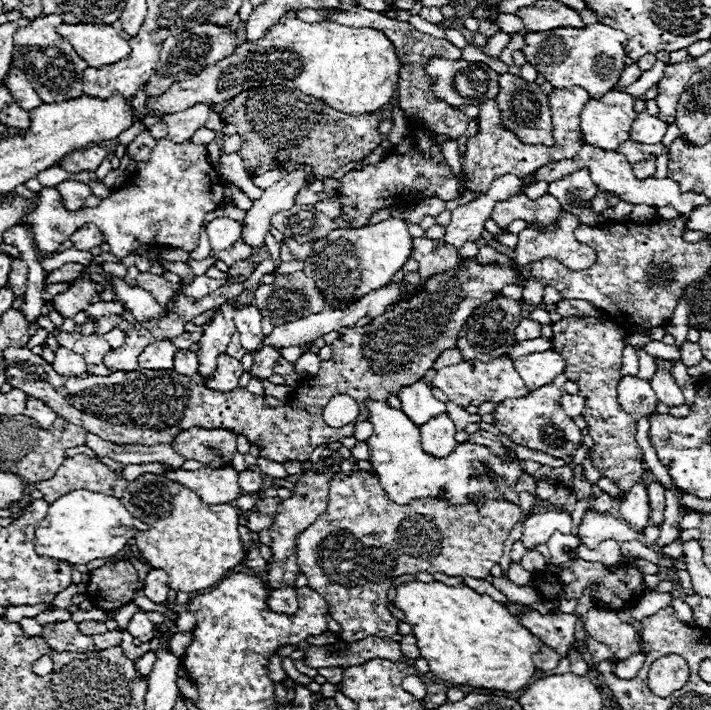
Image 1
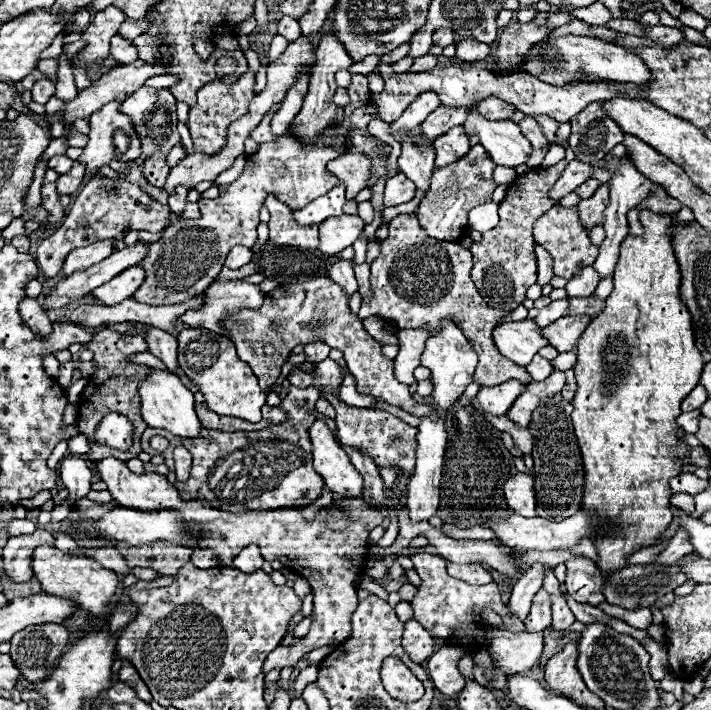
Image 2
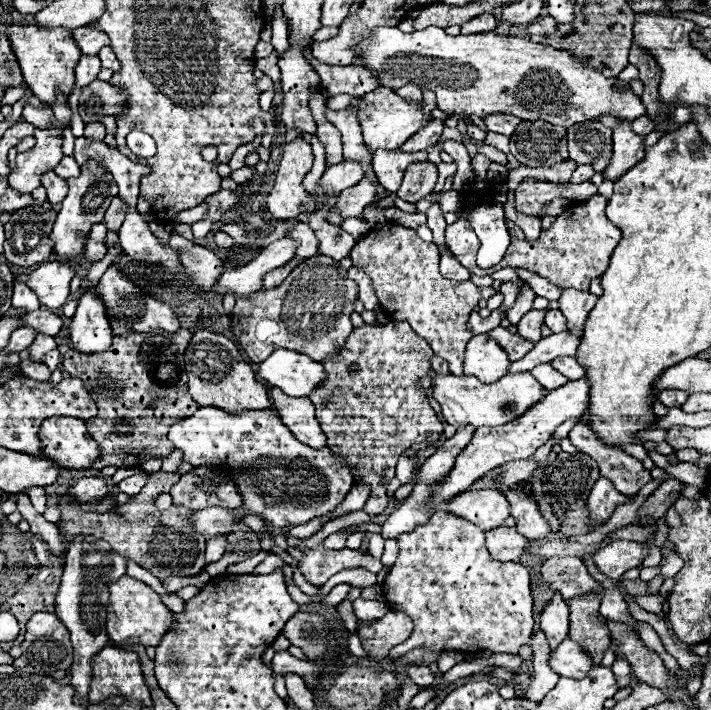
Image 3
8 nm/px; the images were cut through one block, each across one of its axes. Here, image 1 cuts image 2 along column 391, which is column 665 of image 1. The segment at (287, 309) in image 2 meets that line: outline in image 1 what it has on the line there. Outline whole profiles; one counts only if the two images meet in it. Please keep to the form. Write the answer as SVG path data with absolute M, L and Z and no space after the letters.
M654 358L656 362L656 374L652 376L650 384L652 384L652 390L656 392L658 400L666 406L678 406L678 404L684 404L684 396L682 396L682 390L680 386L676 384L676 380L672 378L672 362L664 360L664 358Z

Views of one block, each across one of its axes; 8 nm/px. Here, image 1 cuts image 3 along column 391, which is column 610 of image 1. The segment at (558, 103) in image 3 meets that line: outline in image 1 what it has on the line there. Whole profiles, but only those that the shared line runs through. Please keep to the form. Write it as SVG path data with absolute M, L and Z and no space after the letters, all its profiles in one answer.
M588 24L584 28L556 28L548 32L526 34L522 54L554 88L580 86L592 98L602 96L618 84L618 76L626 66L626 34L606 24Z

